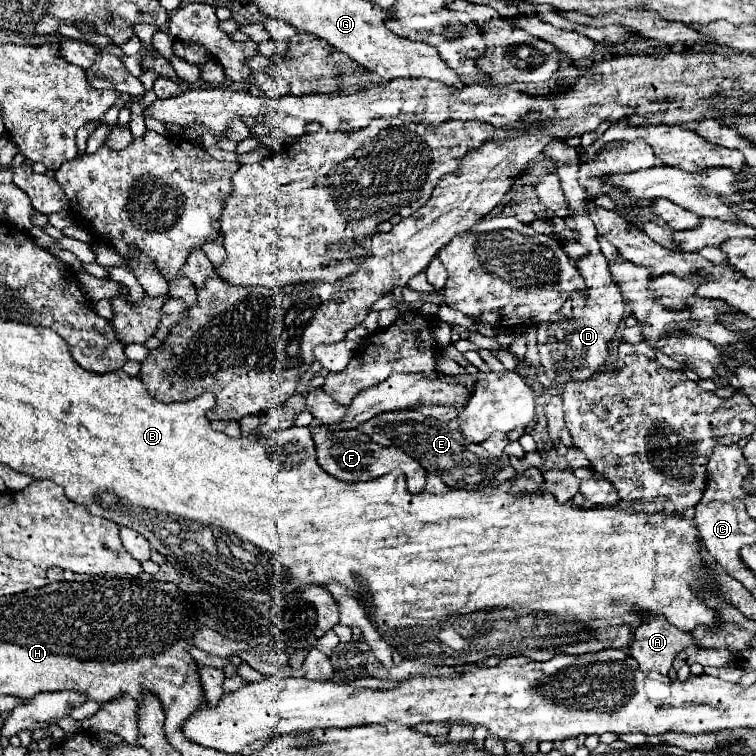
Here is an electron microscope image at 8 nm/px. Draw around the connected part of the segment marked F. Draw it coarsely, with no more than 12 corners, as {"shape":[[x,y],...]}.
{"shape":[[309,426],[317,462],[345,482],[405,470],[421,492],[425,470],[359,430]]}

